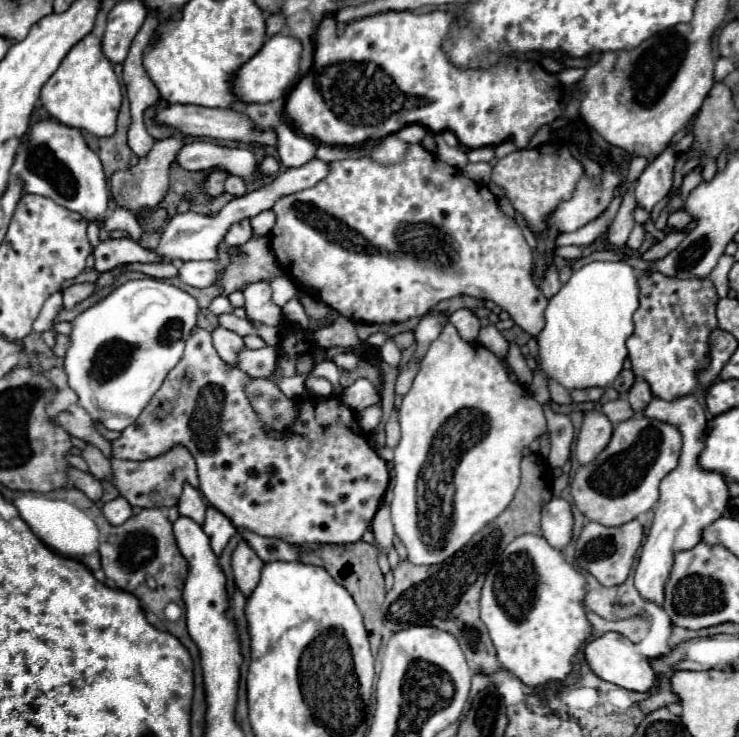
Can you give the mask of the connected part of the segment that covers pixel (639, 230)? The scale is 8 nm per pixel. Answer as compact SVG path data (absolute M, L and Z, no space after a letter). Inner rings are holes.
M636 223L635 227L633 228L628 241L628 247L632 249L639 249L644 241L645 238L645 229L642 224Z

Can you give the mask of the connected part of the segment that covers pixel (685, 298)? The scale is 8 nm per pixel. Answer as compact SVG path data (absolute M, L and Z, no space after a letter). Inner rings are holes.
M639 274L639 308L633 314L635 332L627 340L629 358L633 362L633 372L639 380L645 380L655 398L661 400L677 400L689 396L699 390L699 372L709 366L709 334L717 328L715 306L717 292L711 280L673 280L667 276L655 274Z

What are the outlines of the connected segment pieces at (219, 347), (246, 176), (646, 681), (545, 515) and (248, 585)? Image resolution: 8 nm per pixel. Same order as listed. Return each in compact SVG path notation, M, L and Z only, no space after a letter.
M217 328L213 332L213 346L217 350L217 354L221 356L221 360L229 366L237 366L239 364L239 352L245 348L245 342L241 336L237 336L231 330L225 328Z
M191 142L177 154L185 170L227 170L241 180L255 180L259 164L251 148L223 148L211 142Z
M609 632L609 634L603 634L603 636L595 638L595 640L591 640L585 646L585 658L587 658L591 670L601 680L617 684L617 686L621 686L625 690L649 692L655 686L655 670L651 666L651 660L645 658L643 654L637 654L635 644L631 640L627 640L625 636L617 634L617 632Z
M553 498L541 512L541 530L553 548L565 548L573 538L573 512L569 502Z
M241 540L233 552L233 576L237 588L243 592L245 598L249 598L255 586L259 584L261 568L263 562L259 560L259 556L249 548L245 540Z

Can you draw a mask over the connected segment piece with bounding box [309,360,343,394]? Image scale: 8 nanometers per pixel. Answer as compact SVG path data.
M325 360L325 362L317 362L309 374L327 378L327 380L333 384L333 392L335 392L335 394L341 394L341 392L343 392L341 384L339 384L339 368L337 368L337 366L335 366L331 360Z

